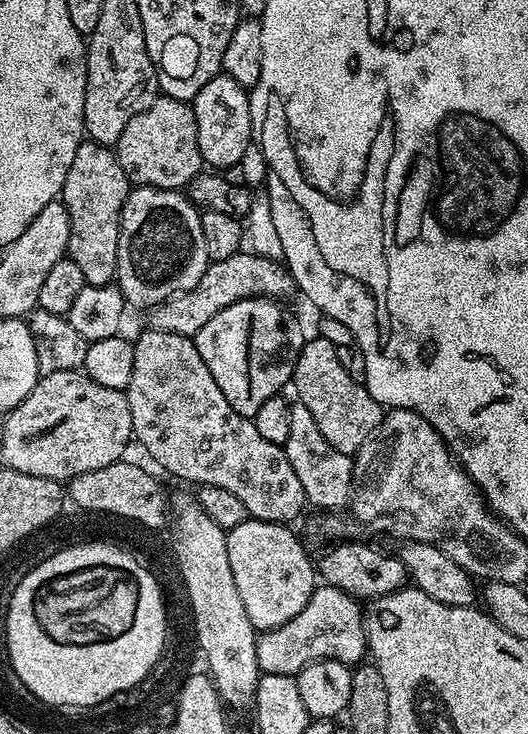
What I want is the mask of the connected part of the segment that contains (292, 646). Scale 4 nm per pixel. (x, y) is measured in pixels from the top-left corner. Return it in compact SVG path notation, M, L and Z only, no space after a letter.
M329 584L313 590L310 602L302 606L302 614L294 614L290 622L273 631L261 633L256 642L256 658L261 673L287 676L296 676L308 664L318 660L337 660L356 666L365 659L367 652L368 640L364 637L361 601Z

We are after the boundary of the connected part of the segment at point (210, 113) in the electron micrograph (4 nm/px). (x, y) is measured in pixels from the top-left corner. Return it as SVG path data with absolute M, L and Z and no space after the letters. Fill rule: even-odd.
M218 75L208 82L206 86L196 95L196 99L191 101L192 109L196 115L196 125L198 126L198 142L200 153L205 165L212 170L225 170L241 163L248 152L248 143L254 140L254 115L251 112L251 102L249 93L238 82L226 75Z

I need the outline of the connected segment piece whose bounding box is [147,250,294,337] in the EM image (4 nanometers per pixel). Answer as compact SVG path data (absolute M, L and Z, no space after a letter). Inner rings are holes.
M241 250L225 260L211 261L206 274L202 274L202 278L198 282L198 286L194 286L194 290L183 292L180 296L171 296L166 302L162 302L158 307L151 309L147 313L147 327L162 332L173 332L174 334L195 337L196 332L202 330L202 326L206 326L206 322L210 322L210 318L214 318L214 314L218 314L223 308L234 302L253 298L267 298L284 302L287 301L286 298L291 292L292 294L294 292L292 276L283 263L267 260L267 258L257 256L248 250Z

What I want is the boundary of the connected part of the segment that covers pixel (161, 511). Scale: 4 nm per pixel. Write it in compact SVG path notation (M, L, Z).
M117 462L102 470L90 470L86 474L78 474L67 485L67 495L80 504L88 505L90 513L105 514L109 509L124 512L130 522L145 524L148 528L160 528L170 520L170 500L160 489L160 484L144 468L136 464Z

